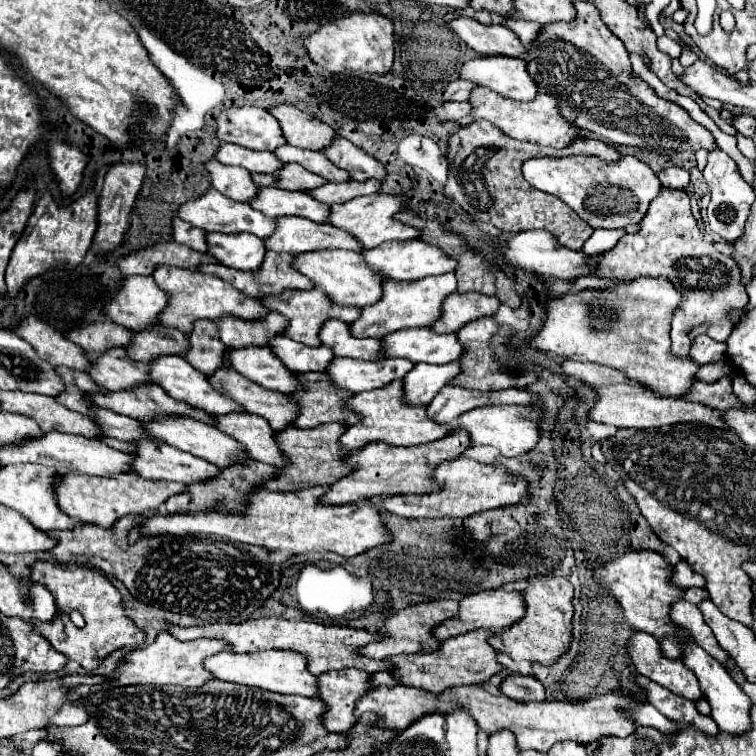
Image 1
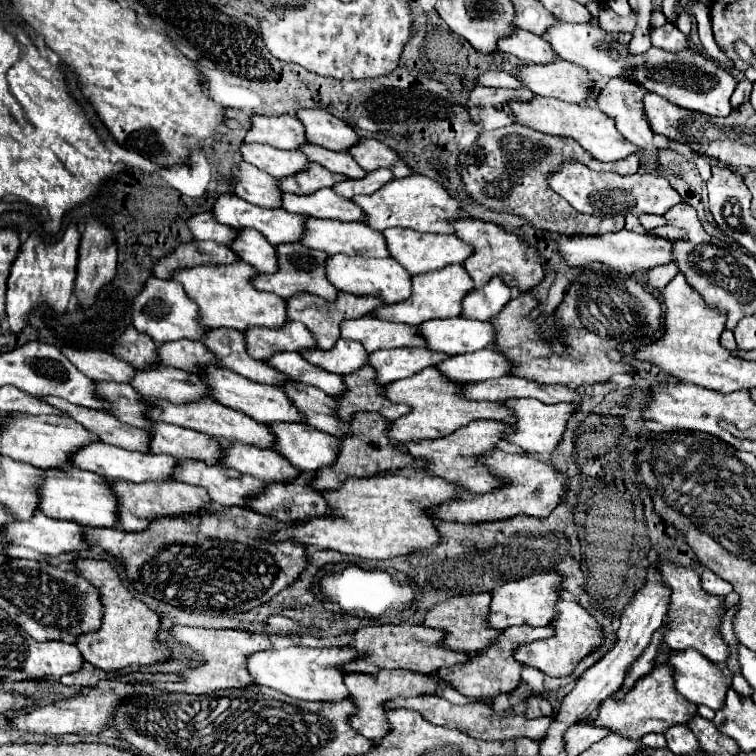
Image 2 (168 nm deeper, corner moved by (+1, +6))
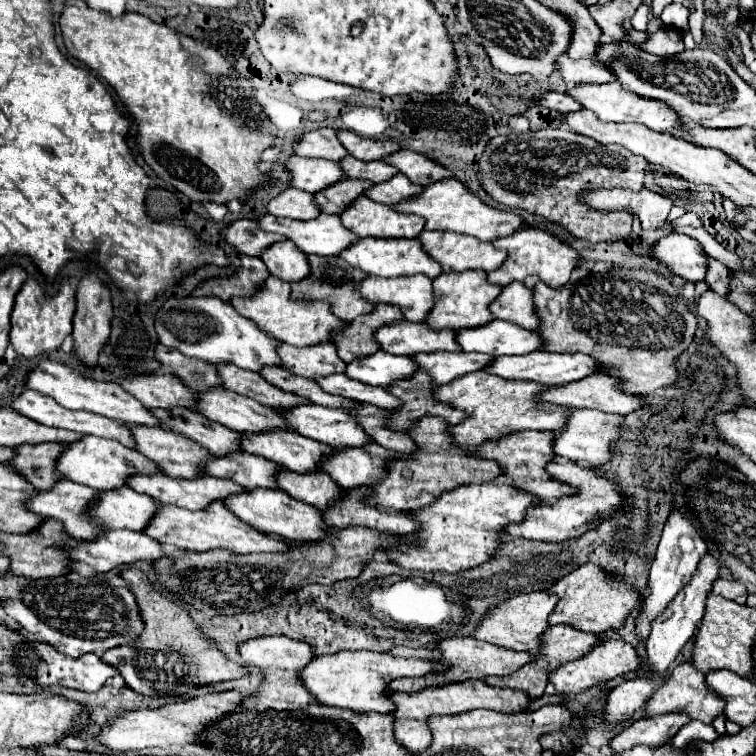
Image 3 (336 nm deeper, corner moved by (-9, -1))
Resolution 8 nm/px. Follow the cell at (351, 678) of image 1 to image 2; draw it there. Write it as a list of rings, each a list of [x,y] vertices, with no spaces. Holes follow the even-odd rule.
[[[392,669],[392,671],[380,671],[374,675],[366,675],[366,673],[346,673],[344,675],[344,685],[350,691],[350,701],[356,705],[356,713],[350,715],[348,725],[358,731],[360,735],[364,735],[370,741],[376,741],[380,737],[384,737],[388,733],[388,723],[384,719],[384,701],[394,699],[394,697],[412,697],[412,695],[426,695],[426,693],[436,693],[436,685],[446,685],[444,681],[440,681],[436,675],[420,675],[420,673],[412,673],[406,669]]]

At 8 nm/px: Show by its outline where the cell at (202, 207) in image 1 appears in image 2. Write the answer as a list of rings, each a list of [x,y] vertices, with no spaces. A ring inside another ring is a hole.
[[[220,195],[212,211],[214,219],[232,229],[250,227],[260,231],[272,245],[300,241],[300,231],[304,227],[304,215],[292,215],[284,209],[264,209],[256,207],[236,195]]]

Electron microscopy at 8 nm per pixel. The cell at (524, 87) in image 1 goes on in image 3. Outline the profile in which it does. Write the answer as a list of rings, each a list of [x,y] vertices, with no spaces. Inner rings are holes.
[[[610,82],[610,84],[590,84],[590,86],[574,86],[570,90],[566,90],[574,100],[578,100],[584,108],[592,110],[598,118],[602,118],[604,122],[638,122],[644,124],[646,128],[654,130],[654,132],[670,132],[674,136],[682,134],[682,124],[684,118],[670,108],[666,102],[662,100],[652,100],[652,98],[644,98],[638,96],[630,90],[626,90],[624,86],[620,86],[620,82]]]

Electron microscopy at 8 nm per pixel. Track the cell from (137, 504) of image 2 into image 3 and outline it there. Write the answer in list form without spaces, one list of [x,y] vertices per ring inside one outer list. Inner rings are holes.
[[[214,502],[210,510],[200,510],[200,512],[190,512],[182,510],[178,506],[162,506],[158,512],[158,518],[150,526],[146,526],[144,534],[150,538],[162,542],[162,544],[172,544],[182,550],[192,550],[192,552],[208,552],[208,550],[228,550],[232,554],[252,554],[252,552],[286,552],[290,550],[290,544],[284,540],[276,540],[250,524],[242,522],[234,512],[230,512],[222,502]]]

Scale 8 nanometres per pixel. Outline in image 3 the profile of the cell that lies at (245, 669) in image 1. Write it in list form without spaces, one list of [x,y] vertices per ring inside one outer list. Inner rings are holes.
[[[342,652],[334,656],[318,656],[314,658],[302,672],[300,678],[304,686],[318,698],[320,704],[326,706],[338,706],[348,708],[354,712],[380,712],[380,714],[392,714],[396,710],[396,704],[392,702],[390,694],[392,690],[388,684],[394,678],[402,676],[426,676],[430,672],[440,674],[446,672],[448,666],[442,662],[422,660],[422,658],[396,658],[392,654],[378,654],[378,652]]]

